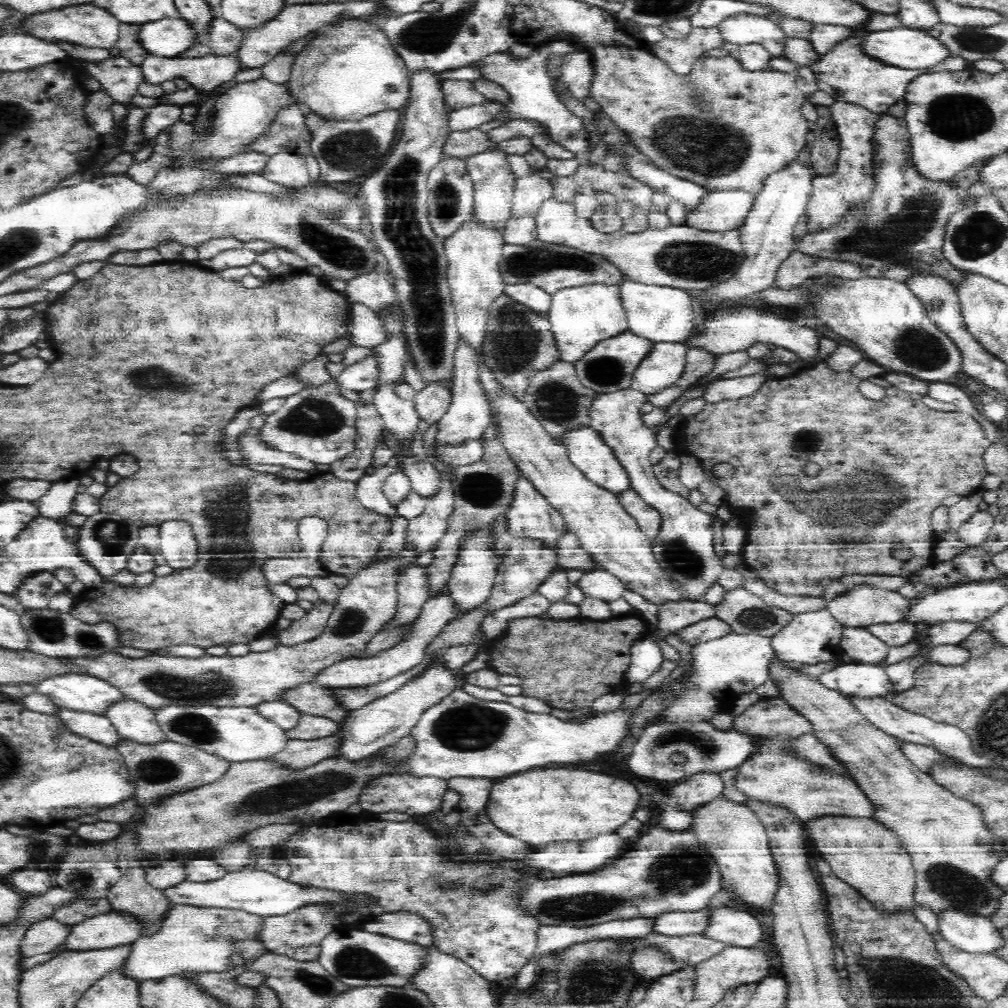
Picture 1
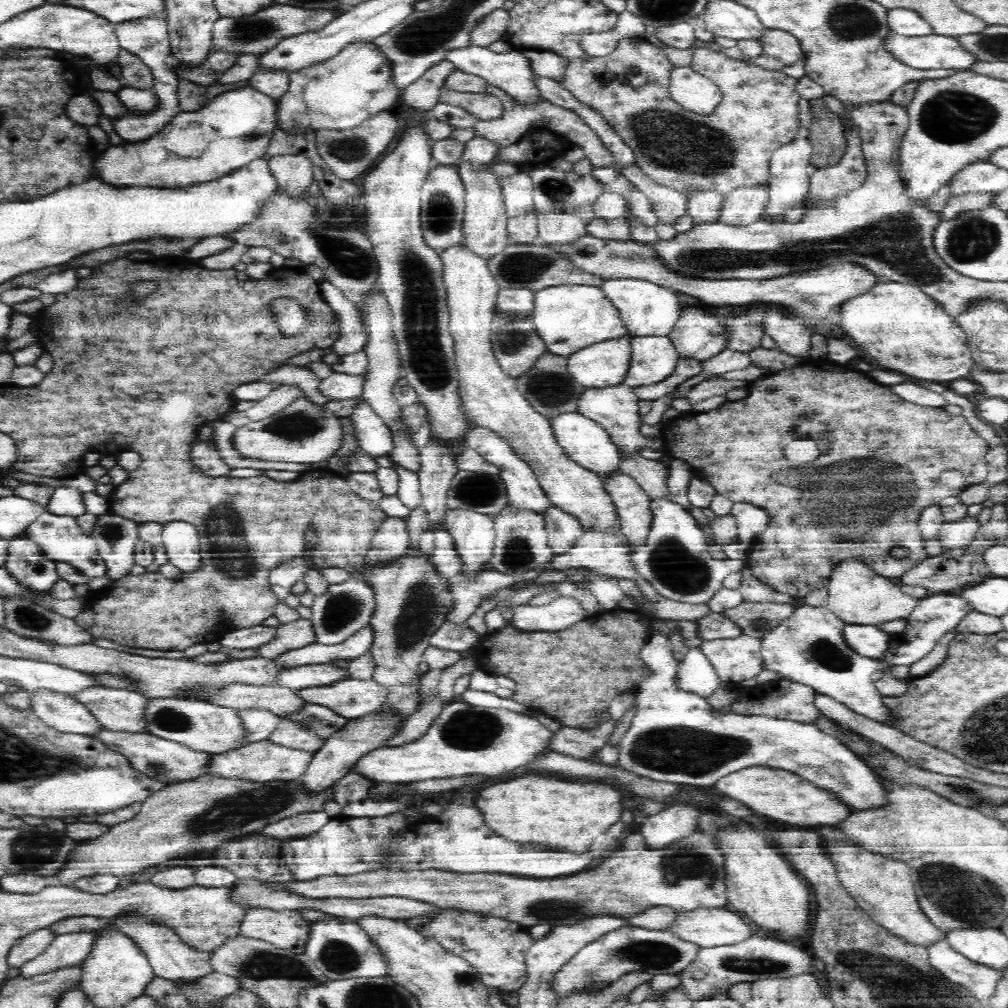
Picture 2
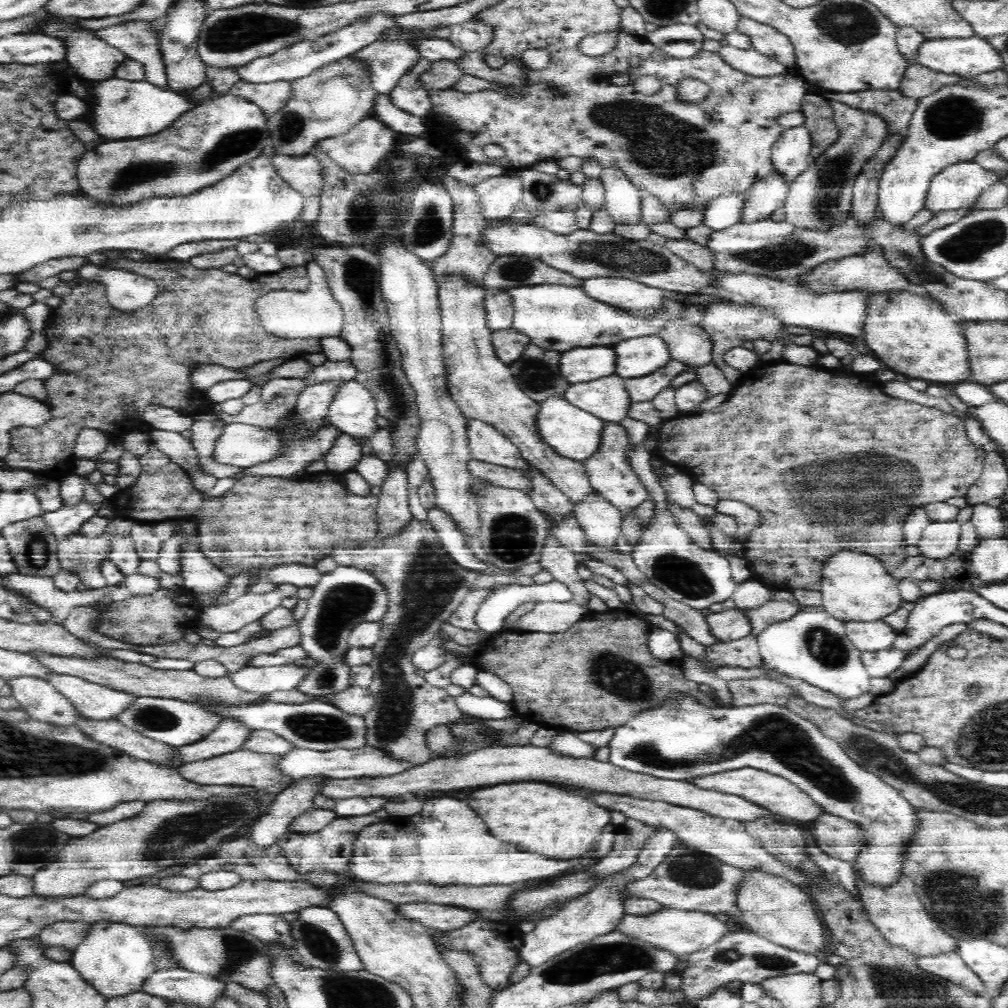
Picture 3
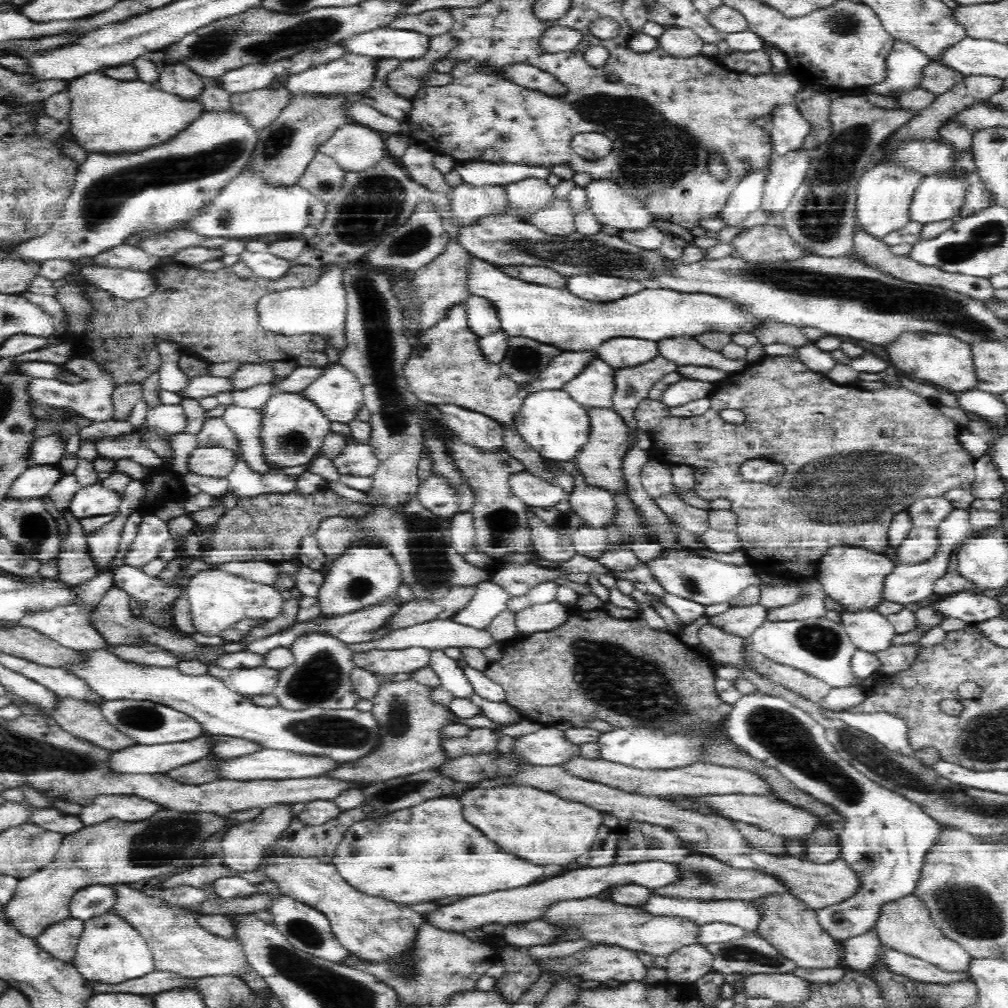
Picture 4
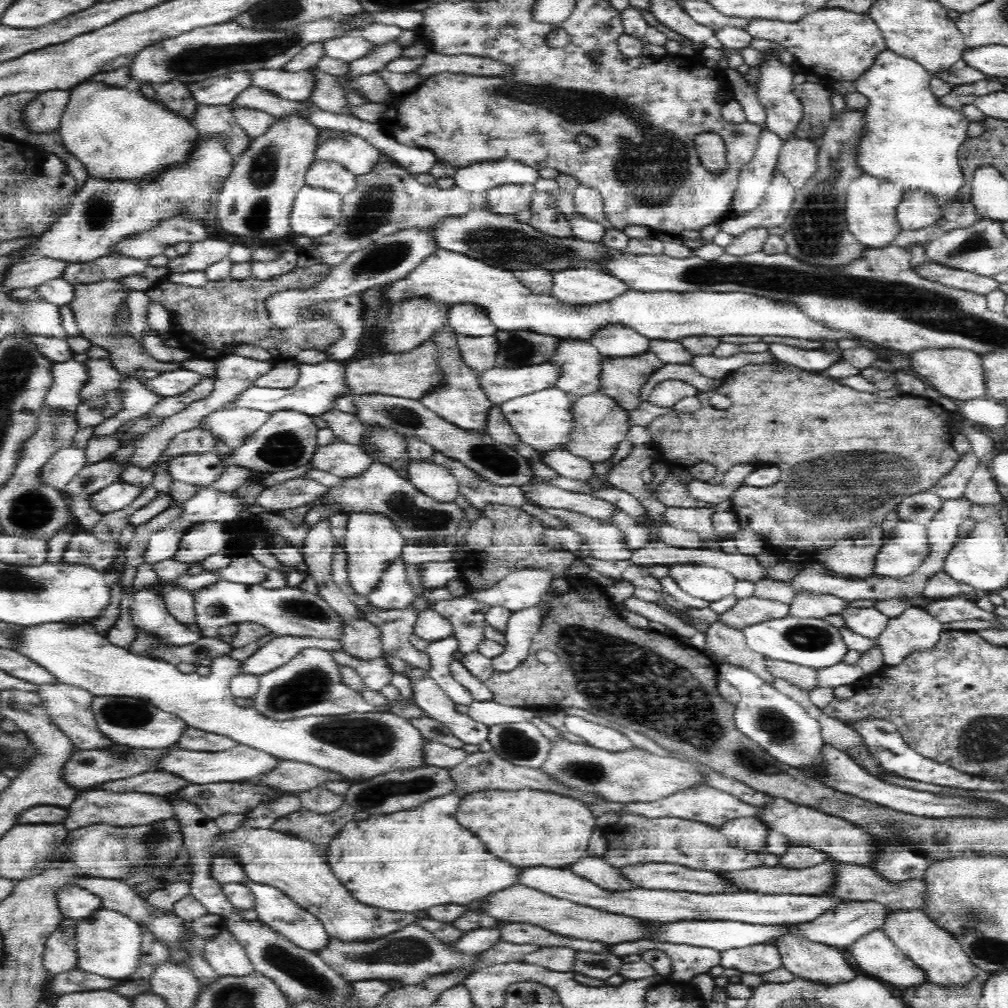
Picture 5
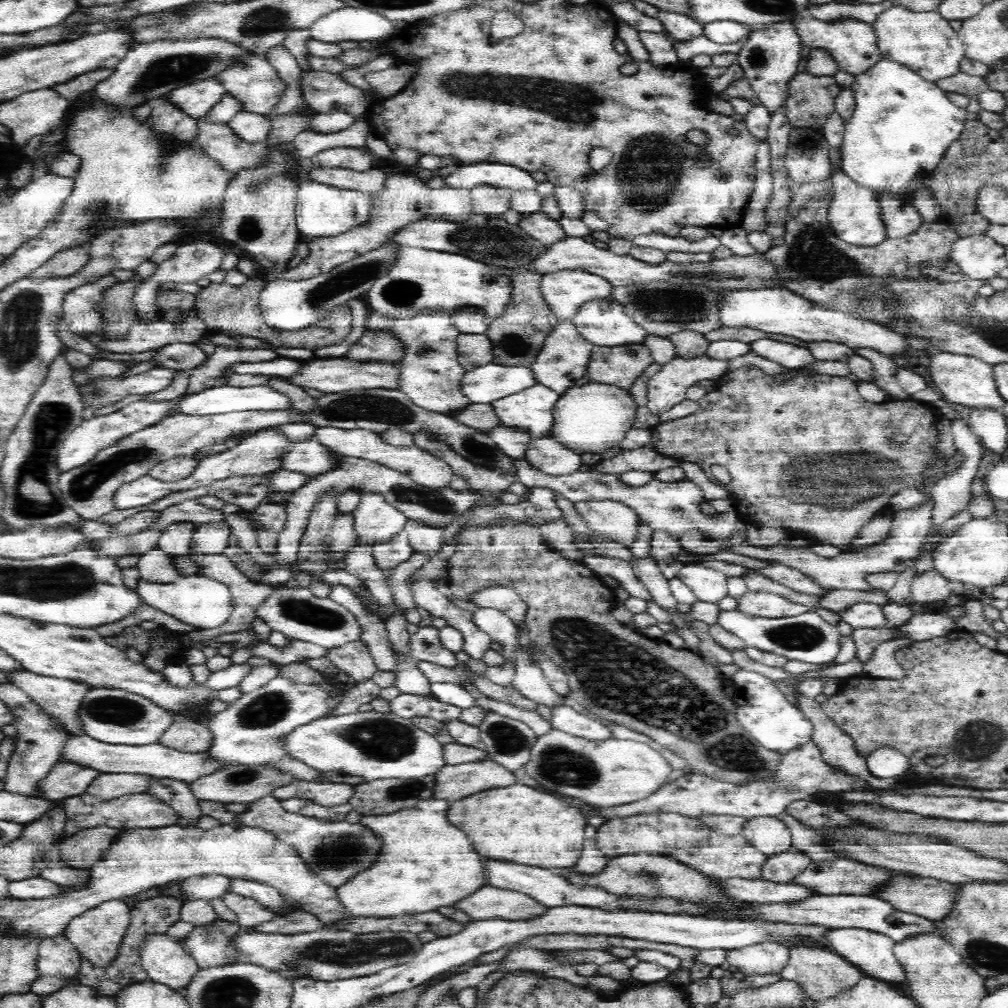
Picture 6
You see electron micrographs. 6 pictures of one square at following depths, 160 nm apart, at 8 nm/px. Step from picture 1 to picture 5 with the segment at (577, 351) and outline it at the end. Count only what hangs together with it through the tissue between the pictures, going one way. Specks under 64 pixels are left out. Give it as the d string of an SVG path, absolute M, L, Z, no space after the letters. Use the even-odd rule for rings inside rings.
M440 249L431 259L420 264L407 279L388 285L391 302L413 294L451 300L453 304L474 302L484 307L499 331L530 331L552 336L561 342L590 342L592 336L608 327L626 327L649 339L679 341L693 336L772 336L780 339L794 336L810 339L845 338L845 332L828 332L820 323L800 316L796 307L780 306L772 299L760 299L738 292L643 292L629 289L612 300L592 304L570 304L556 294L536 293L517 280L508 269L495 267L449 249Z

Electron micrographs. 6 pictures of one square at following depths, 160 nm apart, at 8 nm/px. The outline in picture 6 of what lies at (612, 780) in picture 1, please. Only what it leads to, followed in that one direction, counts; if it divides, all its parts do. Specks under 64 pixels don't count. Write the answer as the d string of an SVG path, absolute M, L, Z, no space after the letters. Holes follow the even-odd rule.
M516 785L516 788L496 788L488 792L476 792L468 798L451 801L448 811L450 822L464 832L470 834L470 839L479 852L487 859L506 860L520 864L530 864L567 871L572 869L580 858L584 844L586 843L586 828L588 818L582 814L578 806L572 806L564 802L562 798L556 798L554 792L538 792L530 786Z

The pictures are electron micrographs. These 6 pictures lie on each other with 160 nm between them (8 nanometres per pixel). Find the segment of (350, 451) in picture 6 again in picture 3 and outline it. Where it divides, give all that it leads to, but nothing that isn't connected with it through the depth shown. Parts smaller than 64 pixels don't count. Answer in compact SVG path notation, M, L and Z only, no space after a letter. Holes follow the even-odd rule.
M430 510L429 524L438 535L440 545L442 545L443 552L450 557L458 566L465 569L481 572L495 572L494 567L488 566L486 563L480 563L480 559L474 556L474 553L466 545L464 535L460 534L460 529L456 527L456 523L452 522L448 514L440 510Z

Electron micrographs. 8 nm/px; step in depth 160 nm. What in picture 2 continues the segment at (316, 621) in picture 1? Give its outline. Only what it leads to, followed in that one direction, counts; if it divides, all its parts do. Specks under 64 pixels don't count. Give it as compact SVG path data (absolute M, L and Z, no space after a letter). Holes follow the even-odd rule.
M300 617L298 620L277 627L274 640L259 646L258 654L260 656L279 657L281 654L304 648L316 641L316 629L311 618Z

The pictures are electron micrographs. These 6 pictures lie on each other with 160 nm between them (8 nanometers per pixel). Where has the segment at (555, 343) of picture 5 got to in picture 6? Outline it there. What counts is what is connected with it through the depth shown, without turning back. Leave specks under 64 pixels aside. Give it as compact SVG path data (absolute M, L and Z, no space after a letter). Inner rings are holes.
M516 269L513 272L514 285L516 286L515 302L508 308L508 314L491 322L491 326L486 332L493 342L494 364L535 365L540 352L544 350L547 338L559 325L561 320L553 313L542 293L544 276L545 274L540 270Z

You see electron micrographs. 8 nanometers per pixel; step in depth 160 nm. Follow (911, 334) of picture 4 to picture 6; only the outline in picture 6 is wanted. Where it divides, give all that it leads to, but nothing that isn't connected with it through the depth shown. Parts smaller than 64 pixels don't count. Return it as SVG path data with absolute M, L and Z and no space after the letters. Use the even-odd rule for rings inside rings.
M931 352L930 376L936 384L936 390L948 402L964 404L965 406L993 406L1003 408L1004 399L996 390L992 376L992 365L972 356L951 354L948 352Z

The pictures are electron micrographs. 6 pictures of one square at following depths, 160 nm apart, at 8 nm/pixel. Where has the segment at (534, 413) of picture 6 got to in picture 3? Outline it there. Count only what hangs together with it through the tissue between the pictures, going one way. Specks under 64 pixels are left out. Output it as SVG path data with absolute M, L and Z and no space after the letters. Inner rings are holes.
M552 399L542 403L539 412L539 429L548 444L561 455L587 462L591 456L602 451L605 422L580 408L572 406L567 399Z

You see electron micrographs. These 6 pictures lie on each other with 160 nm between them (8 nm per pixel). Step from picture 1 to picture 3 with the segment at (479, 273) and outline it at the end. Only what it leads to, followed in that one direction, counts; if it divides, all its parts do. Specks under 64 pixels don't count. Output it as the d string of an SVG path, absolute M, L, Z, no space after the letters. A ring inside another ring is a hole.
M448 268L448 272L442 272L439 280L440 304L443 320L443 350L444 361L448 366L449 384L452 398L460 405L463 413L472 420L482 421L506 435L510 442L530 463L531 468L540 471L548 483L568 497L569 504L578 508L588 499L594 499L597 494L592 486L591 477L588 476L584 462L561 455L552 445L548 444L543 433L539 429L540 405L528 398L516 382L512 381L512 372L508 365L501 362L495 354L495 348L491 339L493 330L489 324L487 300L488 288L483 281L476 281L464 268Z

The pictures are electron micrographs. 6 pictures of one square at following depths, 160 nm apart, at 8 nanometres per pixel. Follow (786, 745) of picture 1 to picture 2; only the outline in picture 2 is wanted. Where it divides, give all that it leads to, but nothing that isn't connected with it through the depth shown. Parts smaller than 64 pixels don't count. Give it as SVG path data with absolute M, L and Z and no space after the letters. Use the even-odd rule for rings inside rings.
M780 679L756 685L746 696L740 696L731 706L731 714L744 718L772 718L773 720L790 720L807 726L816 726L822 718L822 712L816 706L817 691L796 681ZM753 765L732 775L723 776L716 786L725 796L747 804L759 817L769 817L807 829L820 825L838 826L858 812L858 808L854 804L848 804L835 789L816 784L815 780L808 780L807 777L779 766Z

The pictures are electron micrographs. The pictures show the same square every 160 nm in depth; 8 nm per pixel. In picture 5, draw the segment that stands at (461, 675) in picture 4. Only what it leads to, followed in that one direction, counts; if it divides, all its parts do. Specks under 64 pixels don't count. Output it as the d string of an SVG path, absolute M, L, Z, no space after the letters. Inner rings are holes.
M456 637L430 643L426 650L430 678L454 700L455 704L470 705L475 702L474 696L466 686L452 676L452 653L459 650Z

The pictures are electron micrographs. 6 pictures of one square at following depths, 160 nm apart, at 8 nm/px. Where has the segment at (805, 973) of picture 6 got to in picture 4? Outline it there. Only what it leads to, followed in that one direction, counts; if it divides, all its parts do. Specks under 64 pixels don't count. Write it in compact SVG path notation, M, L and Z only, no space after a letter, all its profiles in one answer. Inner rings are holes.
M784 888L761 893L749 902L752 903L752 907L756 907L756 912L760 915L755 932L786 958L797 962L802 968L826 968L838 965L840 960L836 947L838 940L820 924L817 909L810 908L804 901Z

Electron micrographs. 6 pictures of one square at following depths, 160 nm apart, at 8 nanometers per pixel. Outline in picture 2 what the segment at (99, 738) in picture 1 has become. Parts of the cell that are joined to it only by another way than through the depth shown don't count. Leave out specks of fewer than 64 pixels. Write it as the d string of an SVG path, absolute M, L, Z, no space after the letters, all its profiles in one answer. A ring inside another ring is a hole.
M36 692L32 709L44 723L58 731L97 737L106 730L83 703L68 696Z

